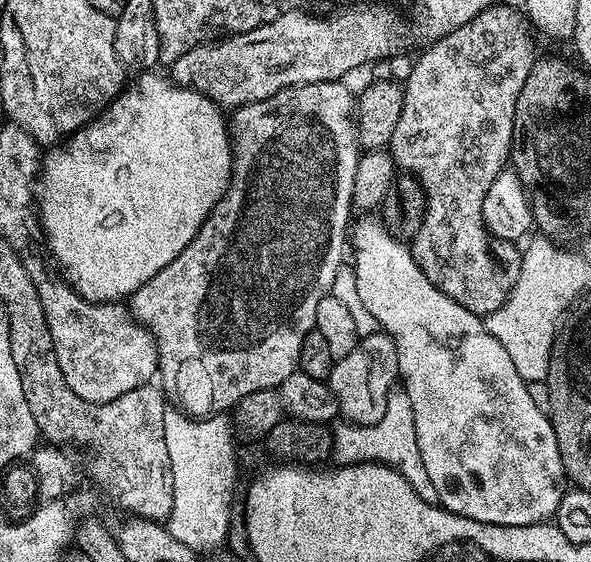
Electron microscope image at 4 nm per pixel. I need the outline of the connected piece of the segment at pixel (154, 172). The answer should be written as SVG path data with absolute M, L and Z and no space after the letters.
M155 70L138 73L132 79L135 81L132 84L130 81L99 117L90 120L85 127L78 128L71 137L64 139L58 146L52 147L48 151L51 153L48 156L46 153L41 160L37 177L37 215L41 232L44 237L47 235L47 248L59 263L58 271L66 277L71 287L87 300L119 302L124 298L130 298L145 281L153 278L153 274L157 274L165 266L169 266L169 262L173 262L173 258L177 258L177 254L181 254L181 250L185 250L185 246L193 242L197 230L231 183L233 141L229 135L228 121L219 105L214 104L207 96L202 96L191 88L181 88L166 75L158 76L157 73Z

